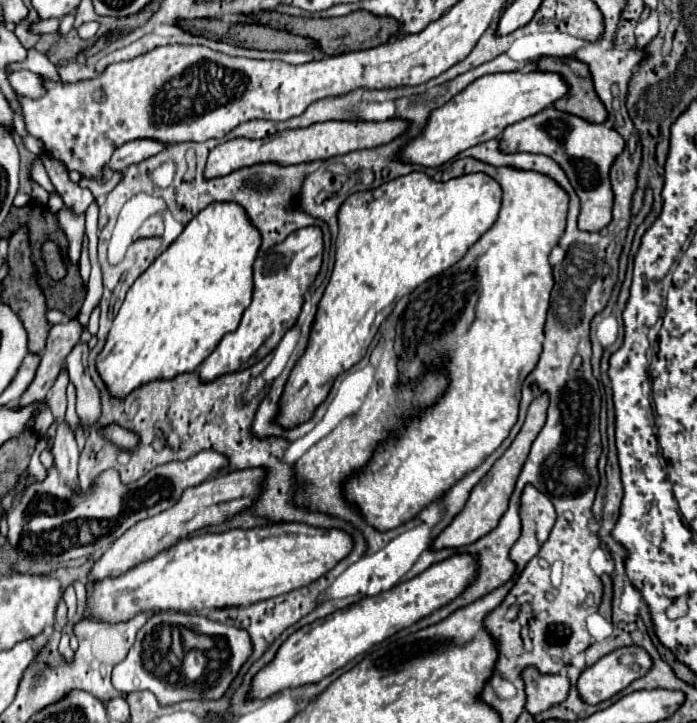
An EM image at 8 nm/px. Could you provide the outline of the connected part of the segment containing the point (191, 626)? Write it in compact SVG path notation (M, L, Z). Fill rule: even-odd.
M156 612L138 632L136 642L130 648L126 660L114 666L112 684L122 694L132 690L150 690L156 694L156 698L160 698L160 704L176 704L180 700L194 698L216 700L228 690L242 664L248 660L248 654L252 654L252 642L246 630L236 630L234 626L210 620L206 616L192 616L182 612Z

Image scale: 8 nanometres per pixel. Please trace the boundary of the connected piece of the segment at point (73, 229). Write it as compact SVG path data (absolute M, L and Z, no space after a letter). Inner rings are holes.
M62 206L58 210L58 224L64 230L68 238L68 258L72 264L78 266L80 262L80 252L82 252L82 242L84 242L84 224L86 224L86 214L74 214L68 206Z

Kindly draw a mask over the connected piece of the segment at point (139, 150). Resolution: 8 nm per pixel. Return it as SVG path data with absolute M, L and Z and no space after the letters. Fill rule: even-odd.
M144 140L144 142L126 142L124 146L116 148L116 154L110 160L110 168L114 172L122 172L132 164L138 164L138 162L162 152L164 148L166 146L162 142L148 142L148 140Z

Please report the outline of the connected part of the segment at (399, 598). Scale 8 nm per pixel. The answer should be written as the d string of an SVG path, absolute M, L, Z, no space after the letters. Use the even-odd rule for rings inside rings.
M458 554L444 562L438 562L436 566L430 566L422 574L394 586L384 594L362 598L348 608L336 610L326 618L302 626L300 630L290 634L288 640L278 648L274 660L254 676L248 700L264 700L286 688L320 682L324 676L330 676L338 668L344 668L350 660L370 650L374 644L380 644L402 628L408 628L420 618L432 614L440 606L446 606L452 598L456 598L456 594L460 594L460 590L464 590L464 586L468 586L468 582L472 582L472 558Z

